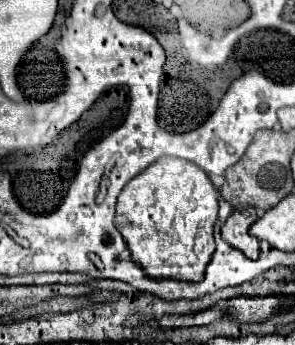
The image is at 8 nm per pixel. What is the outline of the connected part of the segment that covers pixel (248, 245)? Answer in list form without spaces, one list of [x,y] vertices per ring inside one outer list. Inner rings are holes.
[[[246,207],[242,211],[232,211],[232,215],[222,225],[222,237],[228,245],[240,249],[246,257],[256,259],[260,253],[260,241],[248,233],[250,225],[258,219],[254,207]]]

